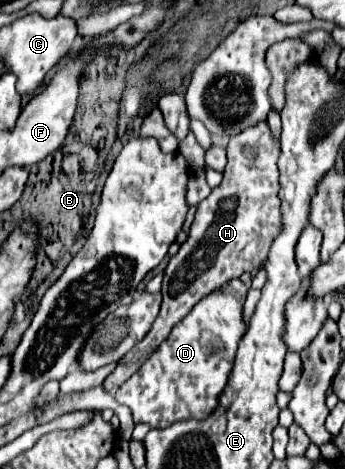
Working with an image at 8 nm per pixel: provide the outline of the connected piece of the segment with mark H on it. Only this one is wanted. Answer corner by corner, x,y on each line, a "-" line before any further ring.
259,122
229,140
227,158
229,162
223,172
223,182
199,204
187,242
181,244
179,252
169,258
163,276
163,304
159,316
147,336
137,342
135,348
129,350
123,360
117,362
117,368
105,378
103,388
107,392
117,390
129,376
133,376
151,352
167,340
171,328
185,318
201,298
219,290
229,280
239,278
243,272
263,266
269,244
281,230
281,210
277,198
279,144
271,138
267,124

